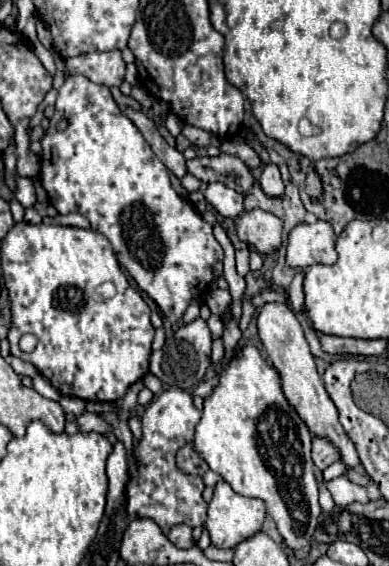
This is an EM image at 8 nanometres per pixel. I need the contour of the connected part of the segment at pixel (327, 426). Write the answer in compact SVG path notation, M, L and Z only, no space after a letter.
M265 303L261 307L261 311L257 313L257 331L259 331L261 343L267 351L267 359L275 365L275 369L281 375L281 385L283 385L283 393L285 393L287 401L299 411L299 417L307 423L309 431L313 435L327 435L339 447L339 451L343 451L341 459L345 461L345 465L355 467L359 463L355 445L347 439L347 435L339 423L337 407L333 405L331 397L327 395L327 391L323 387L323 379L317 373L315 359L309 351L303 327L297 321L295 311L287 303Z

